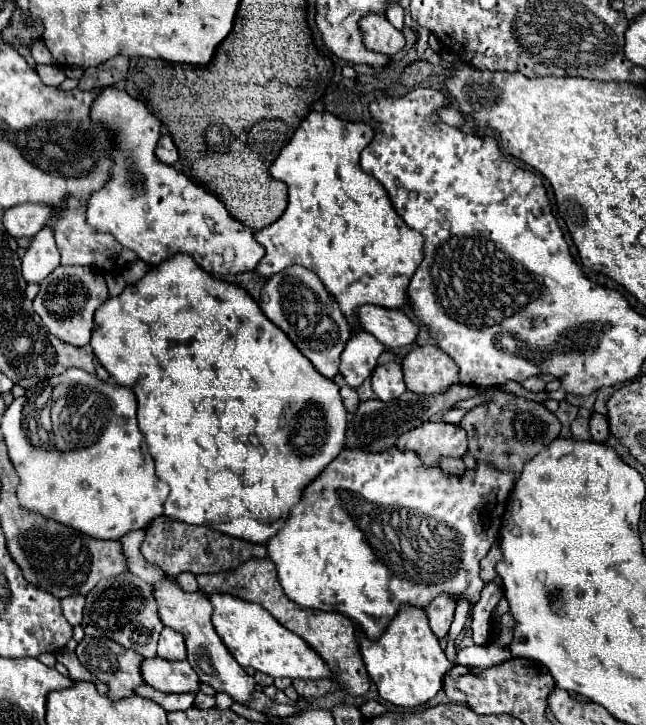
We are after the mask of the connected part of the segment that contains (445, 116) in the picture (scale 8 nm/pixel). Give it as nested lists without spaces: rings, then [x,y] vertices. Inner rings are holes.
[[[454,107],[440,109],[438,115],[440,115],[440,119],[442,119],[446,125],[452,125],[452,127],[462,127],[462,125],[464,125],[464,117],[462,117],[462,113],[460,113],[458,109],[454,109]]]

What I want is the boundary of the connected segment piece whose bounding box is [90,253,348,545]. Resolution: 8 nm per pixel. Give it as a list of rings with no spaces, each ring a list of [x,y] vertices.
[[[174,255],[164,263],[150,269],[136,285],[124,289],[120,297],[110,297],[100,309],[94,313],[94,329],[92,329],[92,351],[104,369],[116,379],[118,385],[124,385],[136,393],[138,399],[138,427],[146,437],[150,455],[156,461],[156,475],[170,485],[170,495],[164,503],[164,515],[184,521],[188,525],[208,525],[224,535],[240,537],[252,543],[270,541],[282,527],[290,513],[290,509],[300,501],[304,489],[314,481],[322,469],[344,449],[346,439],[346,407],[340,399],[338,385],[316,373],[314,365],[288,341],[286,333],[276,329],[268,317],[264,317],[258,303],[238,285],[214,279],[200,267],[196,267],[190,255]]]

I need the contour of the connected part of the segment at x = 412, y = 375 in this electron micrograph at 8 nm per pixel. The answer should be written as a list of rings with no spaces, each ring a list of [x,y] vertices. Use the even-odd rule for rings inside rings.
[[[424,345],[410,351],[402,361],[402,369],[408,391],[420,395],[442,393],[460,383],[456,363],[434,345]]]

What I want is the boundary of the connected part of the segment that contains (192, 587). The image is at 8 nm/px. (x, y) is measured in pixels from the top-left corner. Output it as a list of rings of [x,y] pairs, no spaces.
[[[180,573],[178,575],[178,583],[184,591],[198,591],[198,583],[196,583],[196,577],[194,573]]]

